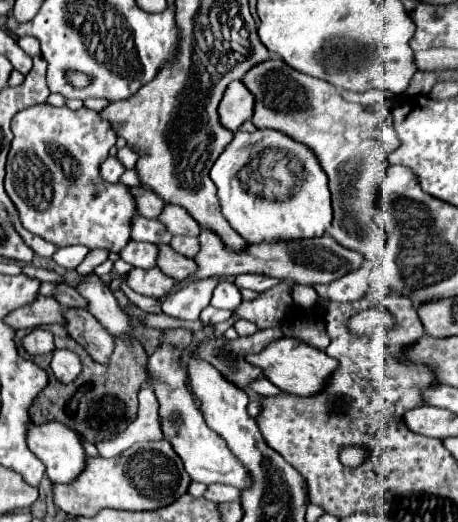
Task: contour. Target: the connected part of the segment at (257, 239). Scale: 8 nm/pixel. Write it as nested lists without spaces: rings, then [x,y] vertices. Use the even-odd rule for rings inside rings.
[[[256,129],[254,133],[244,133],[244,131],[234,133],[234,139],[226,145],[222,155],[216,159],[214,167],[210,169],[210,179],[218,187],[218,201],[220,201],[222,215],[226,217],[230,227],[248,241],[248,245],[322,237],[322,235],[326,235],[326,229],[332,225],[332,195],[328,189],[328,175],[324,173],[318,157],[314,155],[314,151],[310,147],[294,141],[292,137],[284,135],[282,131]],[[266,147],[276,147],[280,151],[296,155],[306,169],[306,181],[300,187],[300,193],[292,195],[284,203],[270,203],[262,197],[250,195],[248,191],[242,189],[242,185],[236,177],[236,173],[244,167],[244,163]]]

